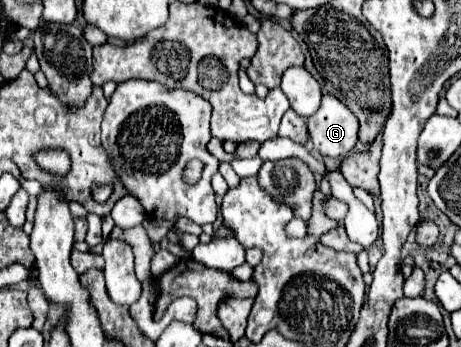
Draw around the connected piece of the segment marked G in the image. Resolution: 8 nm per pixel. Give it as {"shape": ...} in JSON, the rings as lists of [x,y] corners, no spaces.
{"shape":[[[324,95],[320,109],[308,117],[308,133],[324,157],[346,157],[358,139],[358,119],[334,95]]]}

